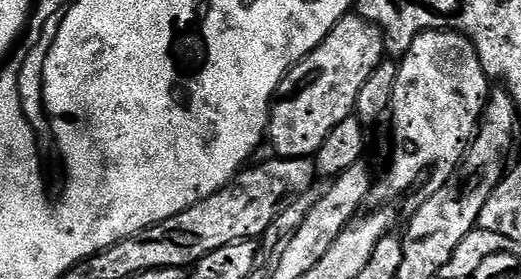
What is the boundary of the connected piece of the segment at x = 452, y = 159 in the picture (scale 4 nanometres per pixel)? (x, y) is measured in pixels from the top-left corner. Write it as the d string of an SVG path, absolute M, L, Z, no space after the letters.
M427 30L423 34L418 34L413 40L413 44L409 48L409 52L404 54L399 62L399 71L397 72L397 84L393 88L393 100L391 101L391 109L389 111L389 123L391 122L391 167L387 170L387 175L383 179L378 179L377 185L374 187L373 194L380 198L380 203L387 204L390 198L398 196L402 190L407 190L426 170L435 170L431 174L431 186L438 188L443 186L448 178L455 172L455 167L458 166L463 159L464 152L471 145L471 139L475 137L477 123L481 118L481 111L485 105L485 99L489 94L489 79L487 73L481 68L481 60L477 56L475 46L467 39L464 34L456 34L454 30Z

